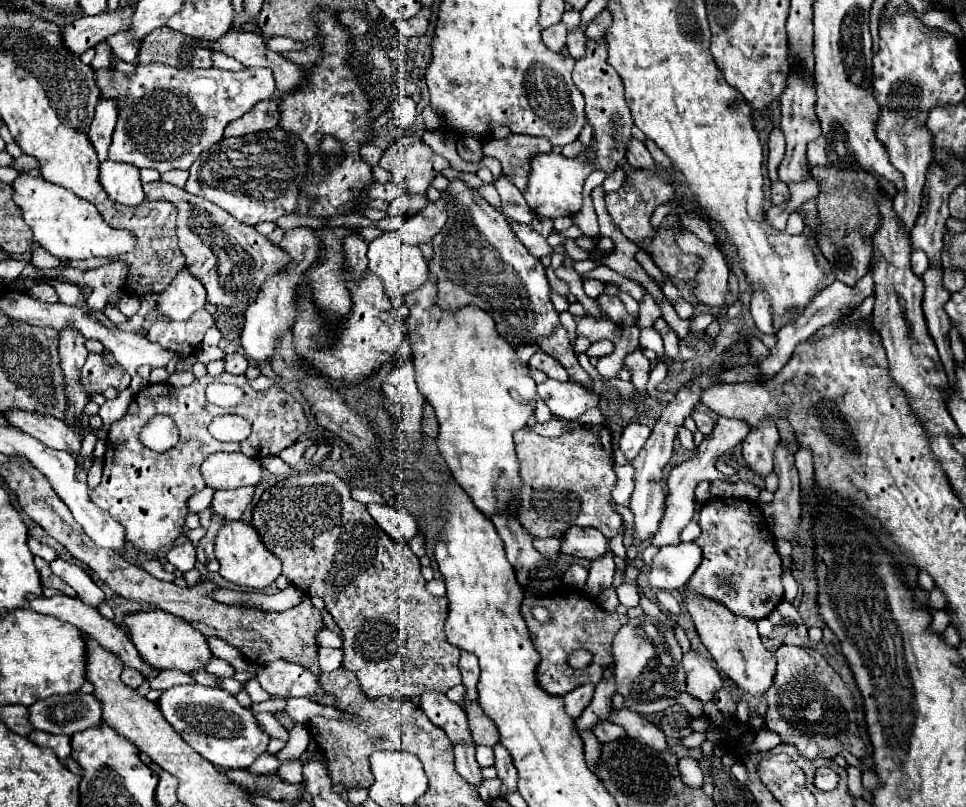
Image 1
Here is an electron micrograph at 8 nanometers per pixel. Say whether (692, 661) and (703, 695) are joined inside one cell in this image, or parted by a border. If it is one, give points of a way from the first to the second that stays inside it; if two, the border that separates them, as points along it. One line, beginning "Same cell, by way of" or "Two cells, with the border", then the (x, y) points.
Same cell, by way of (700, 676)

